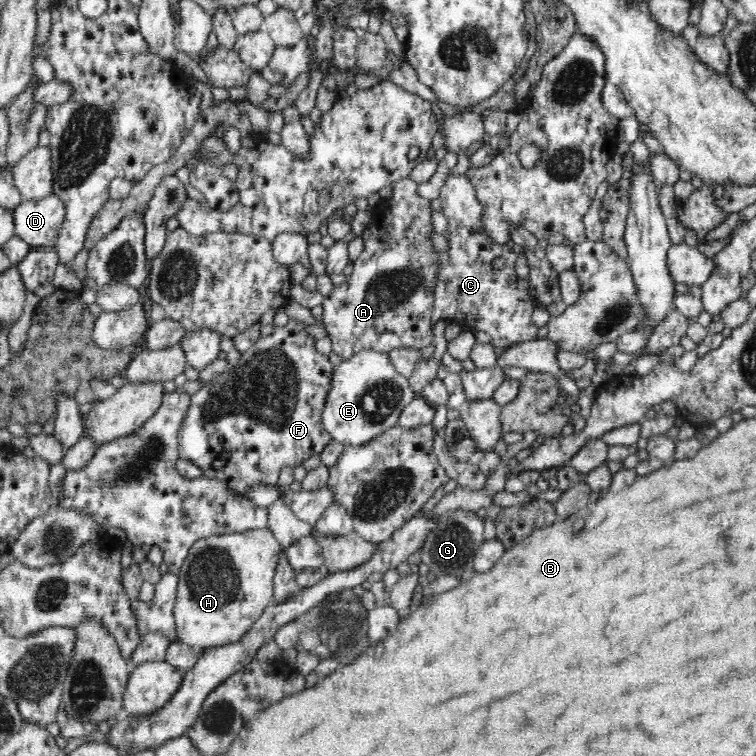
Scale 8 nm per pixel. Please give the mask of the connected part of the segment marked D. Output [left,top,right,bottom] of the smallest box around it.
[12,194,65,249]

